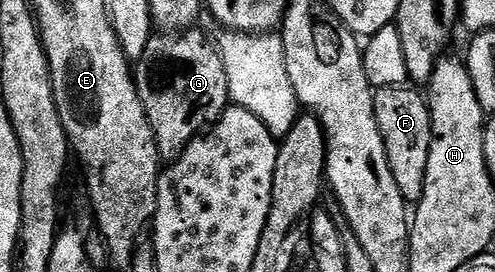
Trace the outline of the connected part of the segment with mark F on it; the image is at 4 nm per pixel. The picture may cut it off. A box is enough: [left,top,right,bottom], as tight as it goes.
[375,86,430,200]

